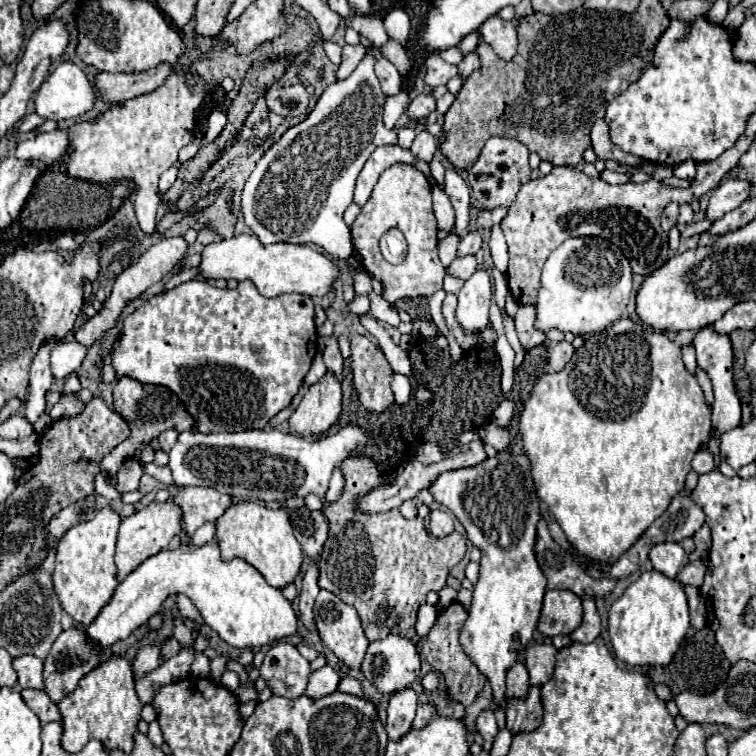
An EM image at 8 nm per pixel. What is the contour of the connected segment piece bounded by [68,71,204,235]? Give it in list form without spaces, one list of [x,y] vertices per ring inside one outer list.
[[[174,71],[170,75],[170,79],[162,87],[158,87],[154,93],[130,99],[120,107],[108,109],[98,123],[76,123],[68,129],[70,131],[70,145],[74,147],[74,151],[70,153],[68,175],[76,177],[76,179],[100,183],[100,185],[112,185],[120,179],[132,179],[138,185],[136,217],[138,217],[140,231],[144,235],[150,235],[156,225],[156,211],[158,211],[158,203],[160,203],[158,179],[160,179],[162,171],[166,171],[168,167],[172,167],[178,161],[178,151],[184,145],[194,141],[196,109],[202,103],[202,91],[204,91],[202,81],[196,79],[196,83],[198,85],[192,89],[192,85],[188,85],[188,77],[180,71]]]

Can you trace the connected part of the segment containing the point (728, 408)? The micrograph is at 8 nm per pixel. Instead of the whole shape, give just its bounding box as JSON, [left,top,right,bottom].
[694,327,740,437]

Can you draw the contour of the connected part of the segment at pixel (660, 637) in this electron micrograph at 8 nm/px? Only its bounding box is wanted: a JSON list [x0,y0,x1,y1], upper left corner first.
[608,571,690,667]

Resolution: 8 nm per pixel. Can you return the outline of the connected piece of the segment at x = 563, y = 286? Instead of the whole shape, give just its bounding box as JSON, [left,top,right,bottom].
[536,237,633,335]

